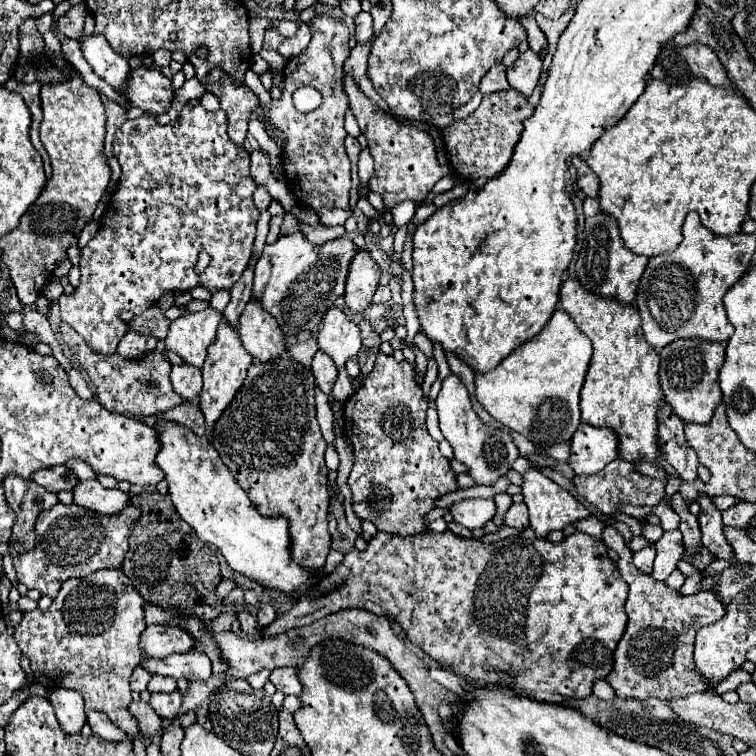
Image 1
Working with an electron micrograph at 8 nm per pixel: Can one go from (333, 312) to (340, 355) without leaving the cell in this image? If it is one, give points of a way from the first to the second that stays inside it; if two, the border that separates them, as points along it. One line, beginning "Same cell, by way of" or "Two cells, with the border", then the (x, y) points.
Same cell, by way of (337, 333)

